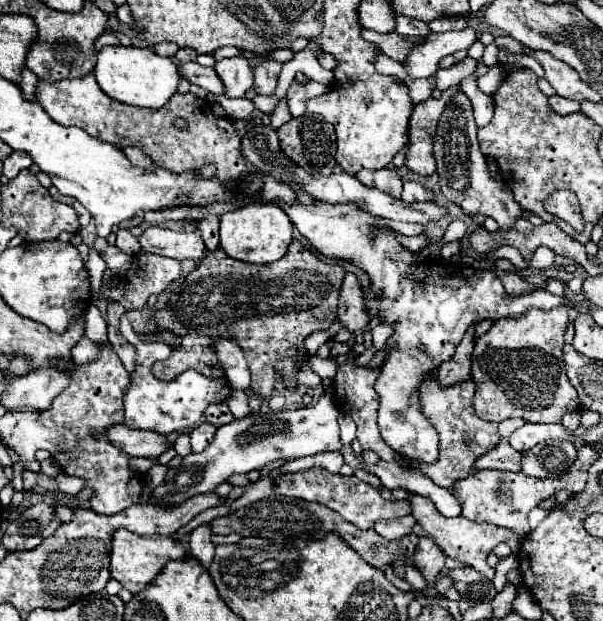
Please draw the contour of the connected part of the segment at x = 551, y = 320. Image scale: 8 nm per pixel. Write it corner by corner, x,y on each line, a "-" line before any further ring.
567,306
549,312
529,310
523,318
499,320
475,342
471,380
475,382
473,404
479,418
491,422
523,418
537,424
561,422
565,412
579,410
577,390
571,386
563,364
567,310

